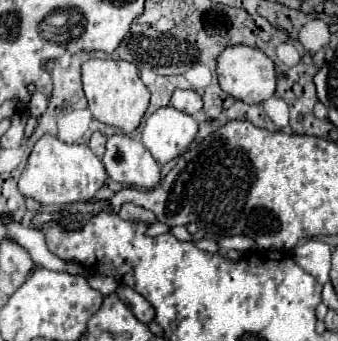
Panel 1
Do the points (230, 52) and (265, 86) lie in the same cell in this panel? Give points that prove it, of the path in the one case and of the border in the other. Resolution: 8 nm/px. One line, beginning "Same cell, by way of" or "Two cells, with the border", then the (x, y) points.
Same cell, by way of (243, 72)

